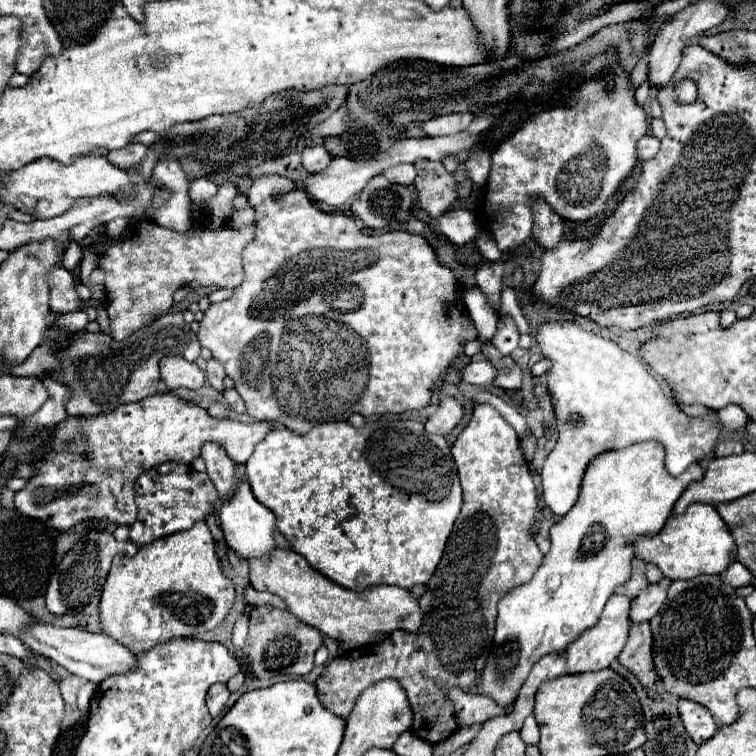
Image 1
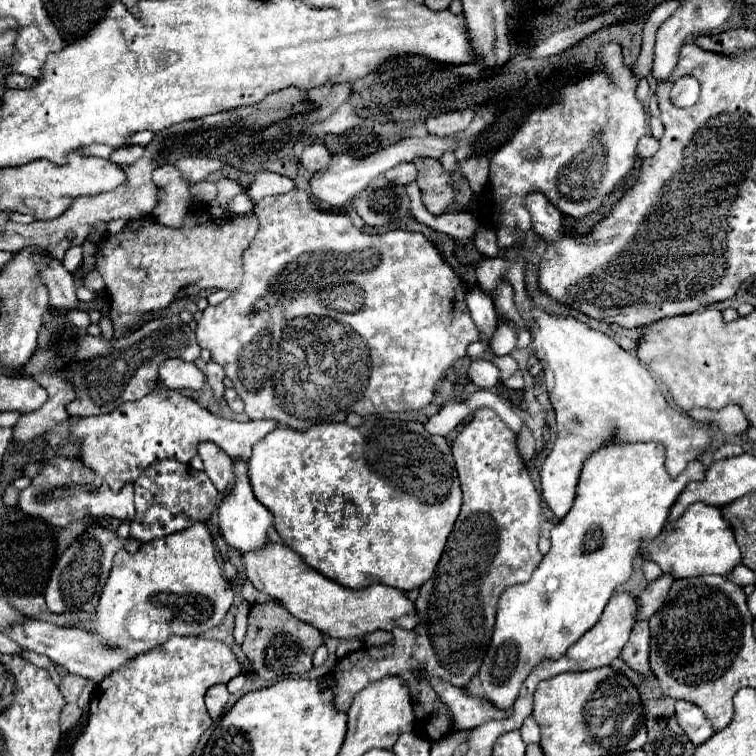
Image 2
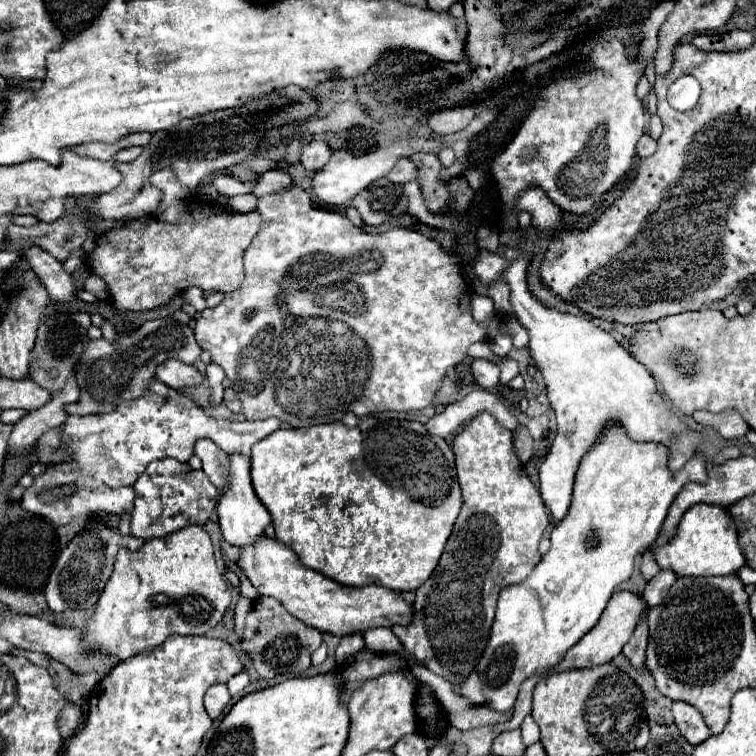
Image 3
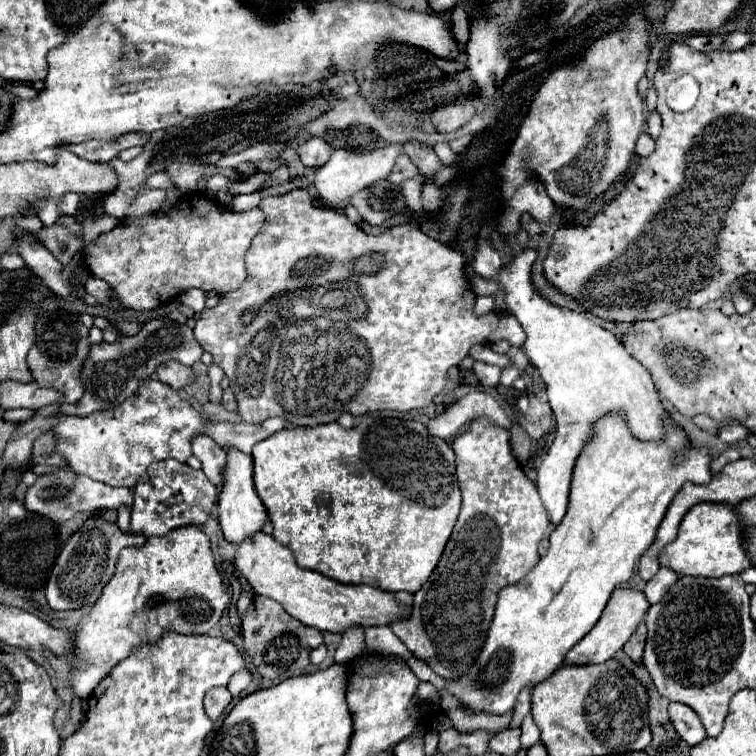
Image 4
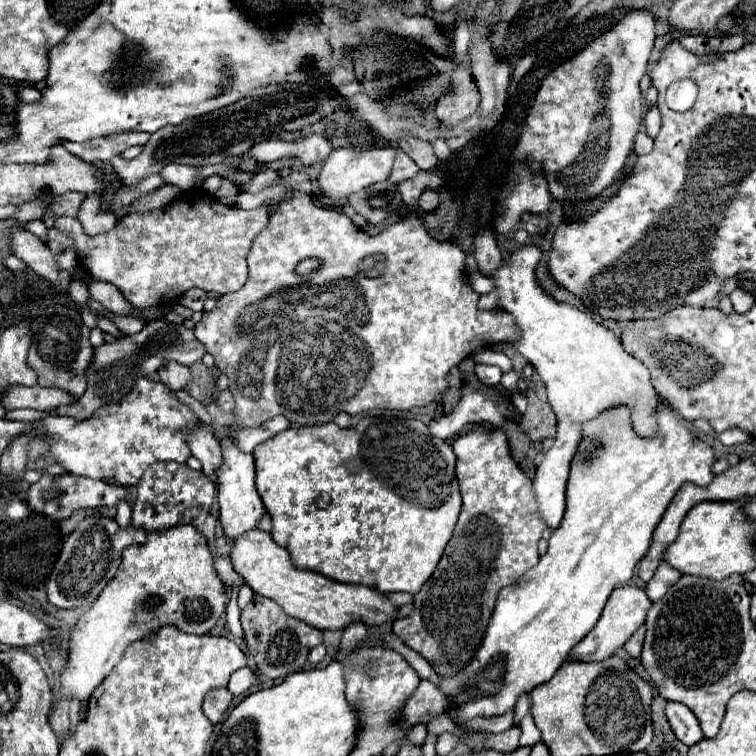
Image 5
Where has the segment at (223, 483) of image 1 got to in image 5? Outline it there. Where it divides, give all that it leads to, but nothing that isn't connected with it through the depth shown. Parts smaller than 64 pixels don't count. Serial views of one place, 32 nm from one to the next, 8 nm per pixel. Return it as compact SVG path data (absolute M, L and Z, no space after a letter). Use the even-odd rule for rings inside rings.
M196 428L188 436L188 446L192 450L192 456L196 456L202 462L202 470L210 480L216 482L216 470L222 464L222 450L218 440L212 436L210 428Z

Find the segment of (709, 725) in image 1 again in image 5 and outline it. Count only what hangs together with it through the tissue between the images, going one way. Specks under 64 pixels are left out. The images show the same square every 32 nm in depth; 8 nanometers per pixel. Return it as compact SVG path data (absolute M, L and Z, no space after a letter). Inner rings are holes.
M668 702L666 716L668 716L668 722L672 724L672 730L676 732L676 738L680 738L680 742L692 746L704 738L700 722L696 720L694 712L688 706L680 702Z

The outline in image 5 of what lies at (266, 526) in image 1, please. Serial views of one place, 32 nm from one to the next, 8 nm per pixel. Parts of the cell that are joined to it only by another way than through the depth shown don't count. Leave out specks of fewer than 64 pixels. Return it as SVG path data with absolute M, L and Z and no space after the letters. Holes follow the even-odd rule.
M224 440L222 444L222 452L224 452L224 464L222 468L218 468L218 506L220 506L220 524L224 534L230 540L238 540L242 534L246 534L248 530L258 528L258 522L262 520L264 504L256 492L256 470L254 470L254 458L252 454L244 454L238 450L238 446L234 446L230 440Z

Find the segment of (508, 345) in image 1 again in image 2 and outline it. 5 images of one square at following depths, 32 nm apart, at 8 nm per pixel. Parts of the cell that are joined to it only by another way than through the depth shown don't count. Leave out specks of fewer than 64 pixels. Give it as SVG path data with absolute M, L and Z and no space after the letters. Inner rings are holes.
M502 320L492 336L492 350L498 356L506 356L516 348L516 328L510 320Z

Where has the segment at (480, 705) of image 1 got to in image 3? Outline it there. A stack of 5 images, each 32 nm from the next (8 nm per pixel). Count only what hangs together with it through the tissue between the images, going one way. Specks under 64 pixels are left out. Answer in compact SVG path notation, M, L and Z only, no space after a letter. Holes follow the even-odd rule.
M412 666L412 674L428 684L438 702L444 706L446 714L448 714L448 720L454 728L458 730L472 730L472 728L478 728L478 726L484 726L484 724L496 724L496 722L504 722L512 716L512 712L494 712L492 708L488 706L478 706L470 700L466 700L464 696L456 694L452 684L440 676L436 676L434 672L430 672L426 666Z

